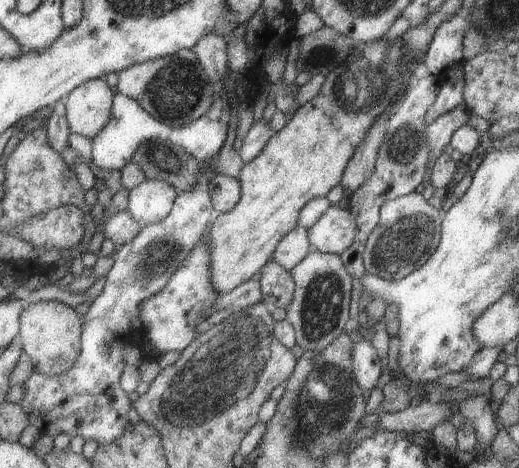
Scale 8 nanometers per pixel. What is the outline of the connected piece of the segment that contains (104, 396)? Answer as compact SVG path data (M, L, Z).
M216 156L206 162L198 161L200 173L196 176L196 184L188 192L177 193L166 218L144 225L130 242L117 247L106 282L83 315L80 352L74 364L60 376L32 372L20 384L24 386L24 392L18 404L29 424L41 434L80 436L85 441L94 440L97 446L106 446L122 436L129 423L127 413L131 406L118 378L125 365L123 348L132 336L132 330L128 330L130 318L138 314L142 300L164 288L170 274L174 274L190 254L190 248L196 246L202 232L209 228L214 211L209 197L209 182L217 175L212 168L214 158Z

